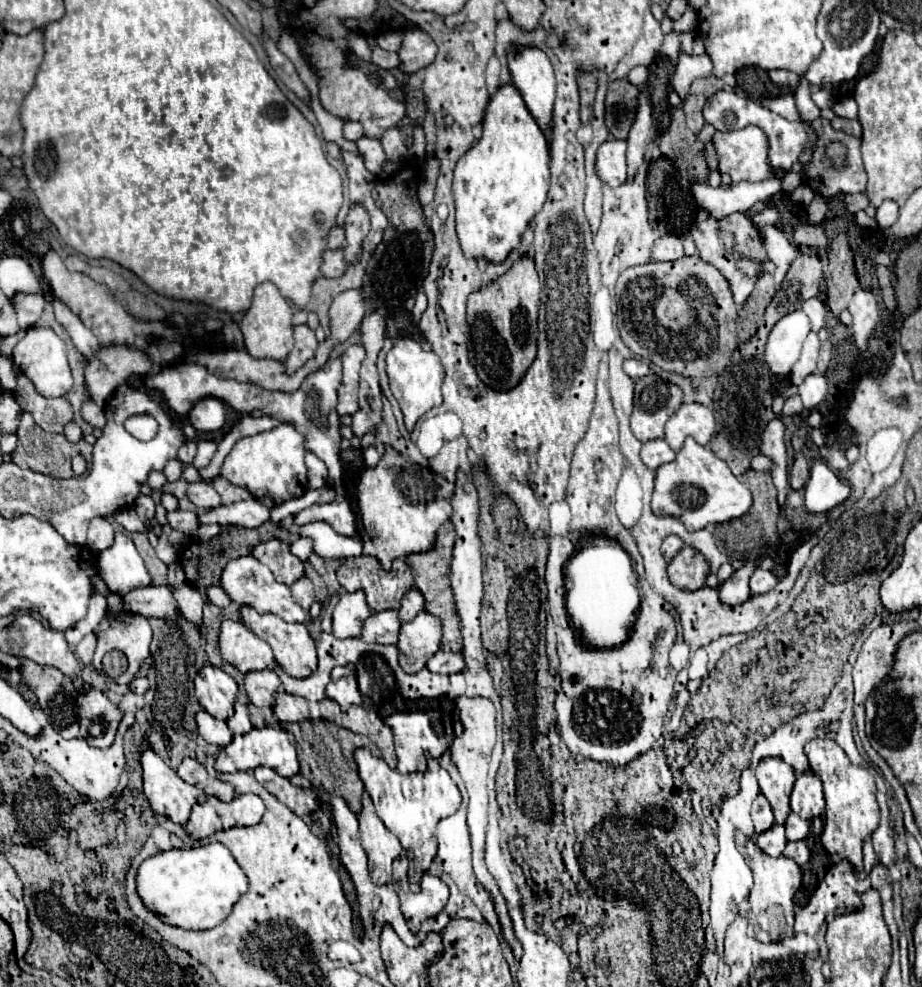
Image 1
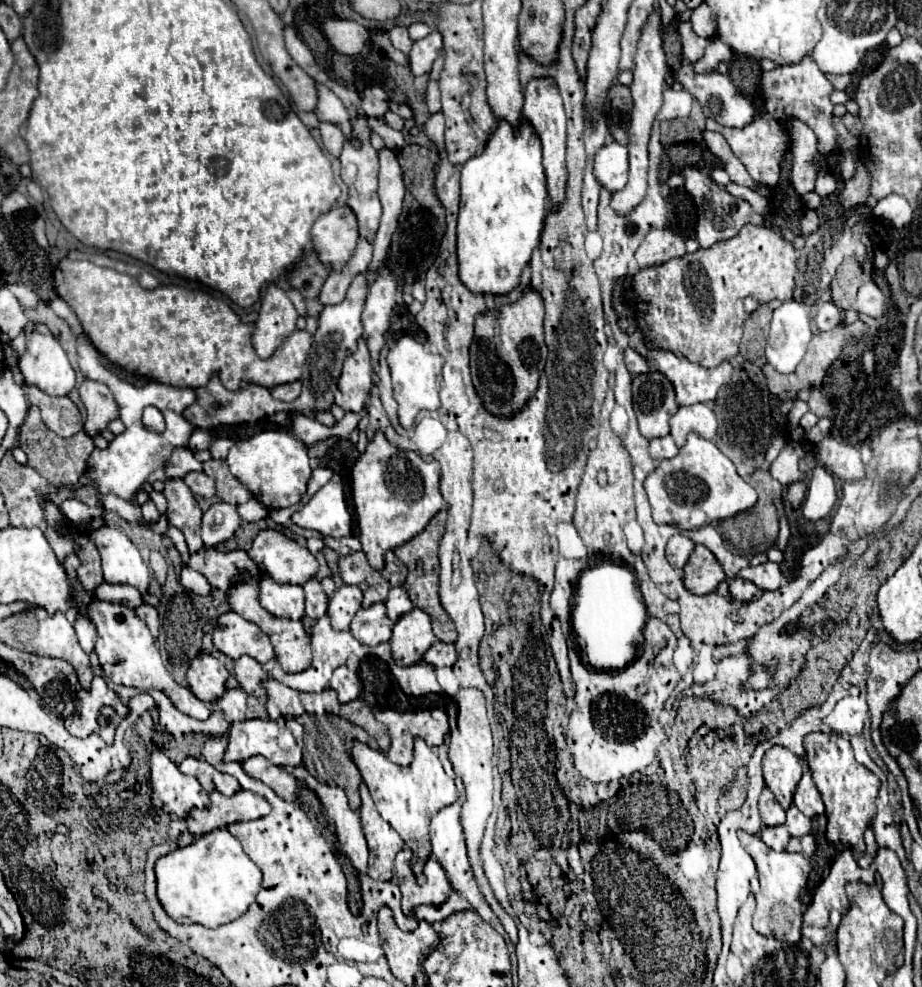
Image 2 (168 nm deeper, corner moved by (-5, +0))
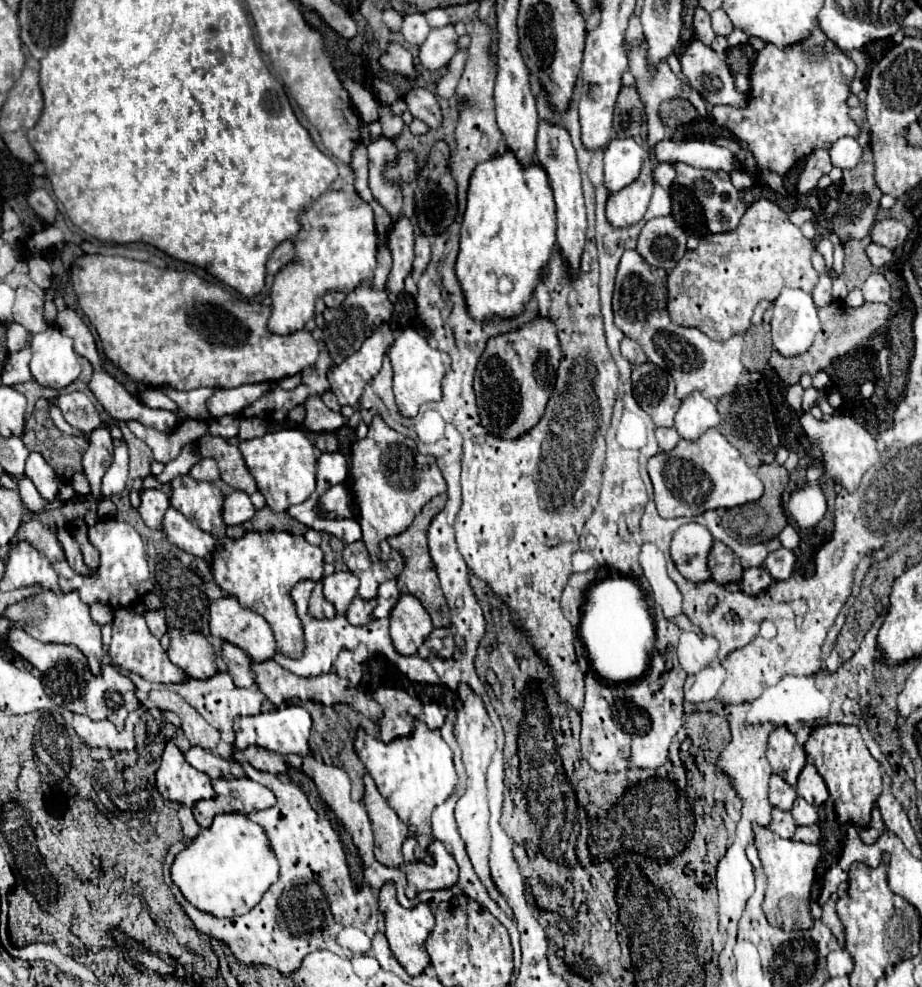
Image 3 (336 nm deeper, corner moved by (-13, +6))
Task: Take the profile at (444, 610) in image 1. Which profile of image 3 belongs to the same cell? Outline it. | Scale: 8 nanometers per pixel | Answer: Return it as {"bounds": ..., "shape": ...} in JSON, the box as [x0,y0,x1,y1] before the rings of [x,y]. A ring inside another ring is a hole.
{"bounds":[388,495,450,627],"shape":[[[446,495],[434,497],[434,501],[430,501],[422,509],[422,513],[418,513],[418,517],[410,525],[410,529],[406,529],[404,533],[388,539],[390,547],[398,549],[404,555],[404,561],[406,561],[404,571],[398,575],[398,587],[400,587],[400,591],[402,593],[410,593],[410,595],[418,597],[418,601],[422,601],[424,609],[432,617],[434,627],[450,627],[450,609],[446,605],[444,593],[440,591],[440,581],[438,581],[438,575],[436,575],[436,569],[434,569],[434,563],[432,563],[432,557],[430,557],[430,549],[428,549],[428,527],[432,523],[432,519],[436,517],[436,513],[440,513],[444,509],[446,499],[448,499]]]}

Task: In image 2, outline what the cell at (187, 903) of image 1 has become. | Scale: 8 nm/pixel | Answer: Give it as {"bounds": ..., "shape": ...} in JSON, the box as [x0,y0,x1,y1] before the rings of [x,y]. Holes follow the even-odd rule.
{"bounds":[156,829,262,929],"shape":[[[214,829],[198,841],[160,857],[156,861],[156,879],[158,899],[174,921],[184,925],[198,923],[214,929],[246,913],[260,891],[262,871],[228,829]]]}

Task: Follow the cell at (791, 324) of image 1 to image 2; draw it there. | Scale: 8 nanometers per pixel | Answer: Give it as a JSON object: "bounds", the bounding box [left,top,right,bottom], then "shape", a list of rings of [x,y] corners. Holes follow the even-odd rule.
{"bounds":[766,301,812,373],"shape":[[[784,301],[780,307],[774,309],[772,315],[766,345],[768,363],[780,373],[794,371],[796,365],[802,361],[810,339],[812,331],[808,307],[802,301]]]}

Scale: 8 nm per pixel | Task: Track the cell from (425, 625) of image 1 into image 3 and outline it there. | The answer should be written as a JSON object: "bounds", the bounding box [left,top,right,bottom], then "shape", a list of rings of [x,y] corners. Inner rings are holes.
{"bounds":[390,595,432,655],"shape":[[[402,595],[390,613],[390,635],[402,655],[414,655],[432,633],[432,621],[416,597]]]}

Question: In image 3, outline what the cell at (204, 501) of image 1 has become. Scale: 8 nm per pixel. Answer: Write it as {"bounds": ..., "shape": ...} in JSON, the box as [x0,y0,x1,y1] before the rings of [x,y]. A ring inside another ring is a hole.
{"bounds":[190,459,220,481],"shape":[[[200,459],[192,469],[190,469],[190,475],[198,481],[218,481],[220,479],[220,471],[216,467],[216,461],[214,459]]]}

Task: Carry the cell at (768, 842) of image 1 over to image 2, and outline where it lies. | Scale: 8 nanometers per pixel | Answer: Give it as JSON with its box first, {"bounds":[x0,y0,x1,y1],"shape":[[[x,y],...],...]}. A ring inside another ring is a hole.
{"bounds":[760,825,790,851],"shape":[[[778,825],[778,827],[762,827],[760,831],[760,839],[774,851],[784,851],[786,843],[790,841],[790,833],[786,825]]]}

